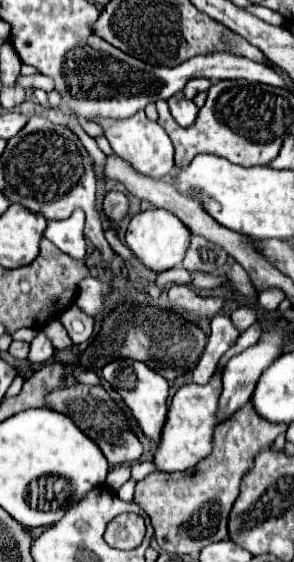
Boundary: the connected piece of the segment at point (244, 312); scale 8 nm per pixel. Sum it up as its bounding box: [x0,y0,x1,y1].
[230,305,258,331]

